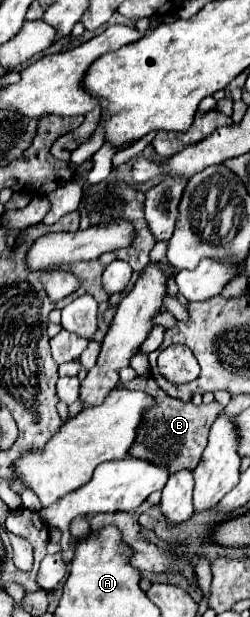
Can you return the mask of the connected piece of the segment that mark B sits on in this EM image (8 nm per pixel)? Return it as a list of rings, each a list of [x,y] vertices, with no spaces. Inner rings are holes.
[[[137,376],[135,380],[131,380],[127,384],[119,384],[119,386],[129,388],[129,390],[143,390],[143,392],[151,394],[153,398],[157,398],[155,410],[149,410],[143,416],[143,426],[139,428],[137,442],[131,448],[129,456],[147,458],[149,462],[159,462],[163,466],[169,464],[171,472],[183,470],[183,468],[193,470],[199,464],[203,448],[207,446],[209,428],[211,428],[213,420],[223,412],[223,406],[219,402],[211,402],[211,404],[203,402],[201,406],[195,406],[193,402],[183,402],[181,398],[173,398],[167,392],[163,392],[151,376]]]

